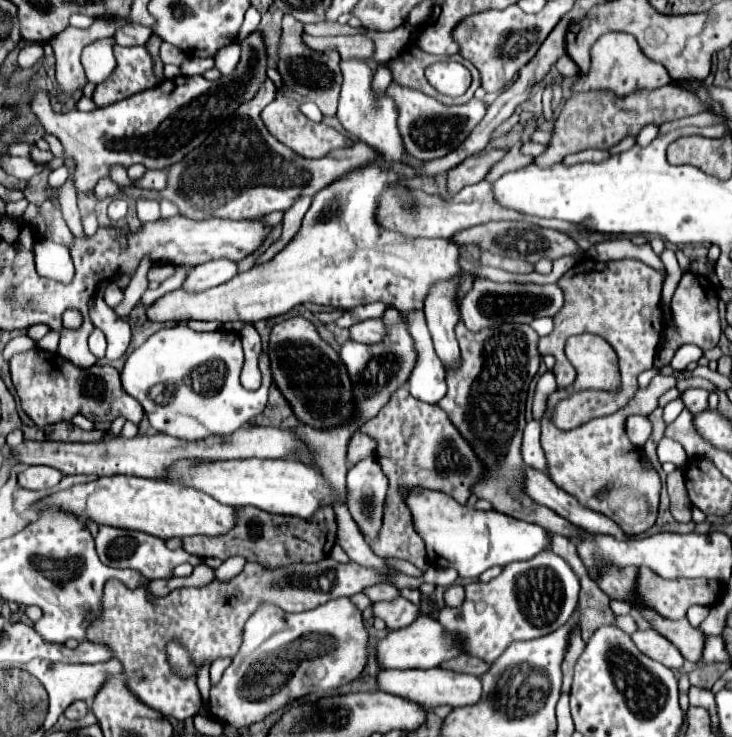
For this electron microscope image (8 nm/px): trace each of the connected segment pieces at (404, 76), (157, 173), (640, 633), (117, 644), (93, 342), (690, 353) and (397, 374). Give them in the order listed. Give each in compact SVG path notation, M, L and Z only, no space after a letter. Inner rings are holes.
M409 46L405 52L401 52L397 58L389 60L389 68L393 70L393 80L403 84L403 86L411 86L423 94L429 94L429 96L435 96L437 100L445 102L445 104L465 104L467 100L471 100L473 92L481 86L479 82L479 70L475 70L475 66L471 66L471 74L473 74L473 84L469 86L469 90L459 96L459 98L451 98L451 96L443 96L439 94L429 82L427 78L423 78L423 70L431 64L431 62L437 62L439 58L433 56L433 54L427 54L423 52L419 46Z
M149 170L141 180L135 182L147 190L165 190L167 188L167 170Z
M637 630L635 634L631 634L631 638L643 654L647 654L649 658L655 658L657 662L661 662L667 668L677 670L685 662L685 658L679 654L677 646L655 630Z
M325 558L323 562L315 562L315 564L293 564L293 566L283 566L277 570L265 570L259 564L251 564L247 562L243 572L233 578L231 582L211 582L203 588L177 588L171 594L157 598L153 602L147 600L145 594L145 586L137 588L137 590L127 590L121 582L111 580L105 586L105 594L103 594L103 616L99 620L95 620L91 624L91 630L87 630L87 640L91 642L103 642L107 646L111 646L113 650L113 658L117 658L125 672L127 672L127 686L131 688L131 692L145 702L147 706L159 710L163 716L173 716L177 720L185 720L185 718L193 718L199 708L201 708L201 694L197 690L195 678L187 678L181 680L177 676L171 674L167 658L165 658L165 644L173 638L179 638L183 642L183 646L189 650L191 658L195 660L197 666L201 666L203 660L215 660L219 656L235 656L239 646L241 646L241 632L243 632L243 624L245 620L257 610L257 606L261 602L273 602L279 608L283 608L285 612L305 612L305 610L313 610L333 598L341 598L341 596L353 596L363 592L367 586L375 586L375 584L387 584L391 580L393 572L399 572L391 566L385 566L387 570L377 570L377 568L367 568L367 566L359 566L355 562L347 562L347 564L339 564L333 558Z
M95 328L93 332L91 332L91 336L89 336L89 348L91 348L91 352L101 360L103 356L105 356L105 334L99 330L99 328Z
M685 344L685 346L681 346L681 348L675 352L670 366L677 371L681 371L686 369L691 362L697 362L701 356L703 356L703 352L701 352L697 346Z
M391 308L385 311L382 316L387 326L387 336L385 342L381 344L359 344L355 340L345 340L341 344L341 360L345 362L349 376L353 380L353 392L355 392L355 402L357 402L357 422L365 424L371 420L389 400L389 396L401 388L413 366L415 366L415 352L413 352L413 340L407 332L407 322L403 320L401 312L397 308Z

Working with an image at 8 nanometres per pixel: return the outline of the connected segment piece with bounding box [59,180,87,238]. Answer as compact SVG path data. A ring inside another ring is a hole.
M69 180L65 184L65 188L61 190L59 194L59 200L61 200L61 212L63 212L63 220L67 222L69 230L79 236L79 238L87 238L85 232L83 232L83 224L81 224L81 214L77 210L77 194L75 190L71 188Z

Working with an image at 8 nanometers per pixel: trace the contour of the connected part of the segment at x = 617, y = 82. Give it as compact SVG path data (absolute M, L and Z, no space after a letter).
M603 34L591 48L591 70L585 76L579 76L579 80L573 84L573 92L585 92L585 90L613 90L617 96L625 96L633 92L635 88L659 88L671 84L671 78L667 70L661 64L651 62L645 58L641 48L637 46L635 38L631 34Z

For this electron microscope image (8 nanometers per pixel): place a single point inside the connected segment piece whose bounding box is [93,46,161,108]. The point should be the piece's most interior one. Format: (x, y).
(135, 72)

